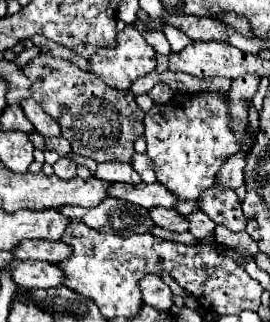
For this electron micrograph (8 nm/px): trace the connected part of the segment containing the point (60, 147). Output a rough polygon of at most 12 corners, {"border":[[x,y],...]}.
{"border":[[64,137],[46,139],[46,149],[72,159],[72,149]]}

